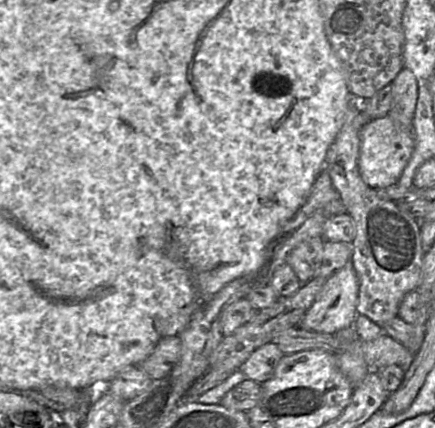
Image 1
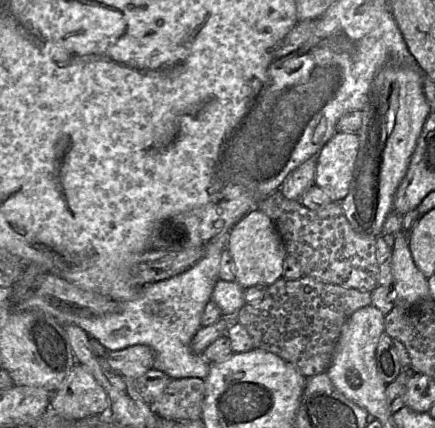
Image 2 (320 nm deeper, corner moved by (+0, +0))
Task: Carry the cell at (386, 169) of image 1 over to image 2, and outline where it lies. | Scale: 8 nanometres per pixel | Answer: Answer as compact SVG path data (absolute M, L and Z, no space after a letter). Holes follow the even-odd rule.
M336 132L317 155L315 185L332 201L339 203L349 191L358 146L357 133Z

